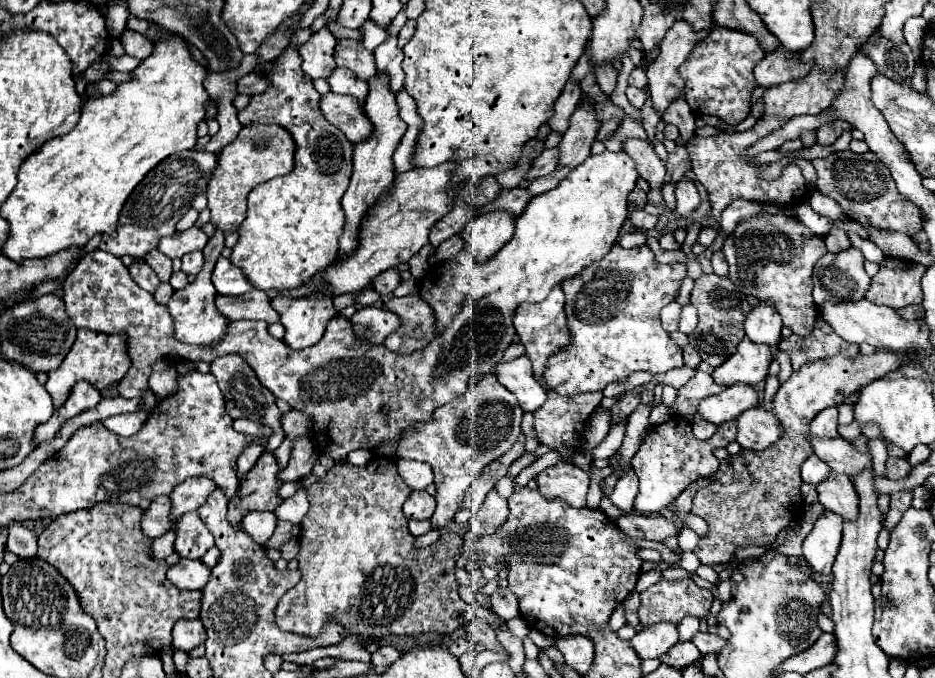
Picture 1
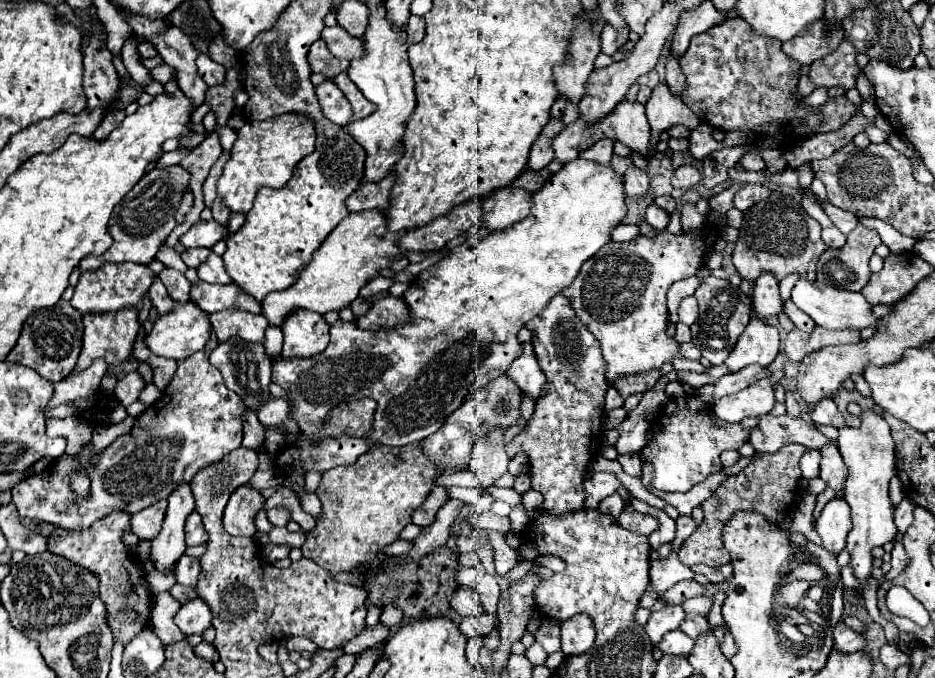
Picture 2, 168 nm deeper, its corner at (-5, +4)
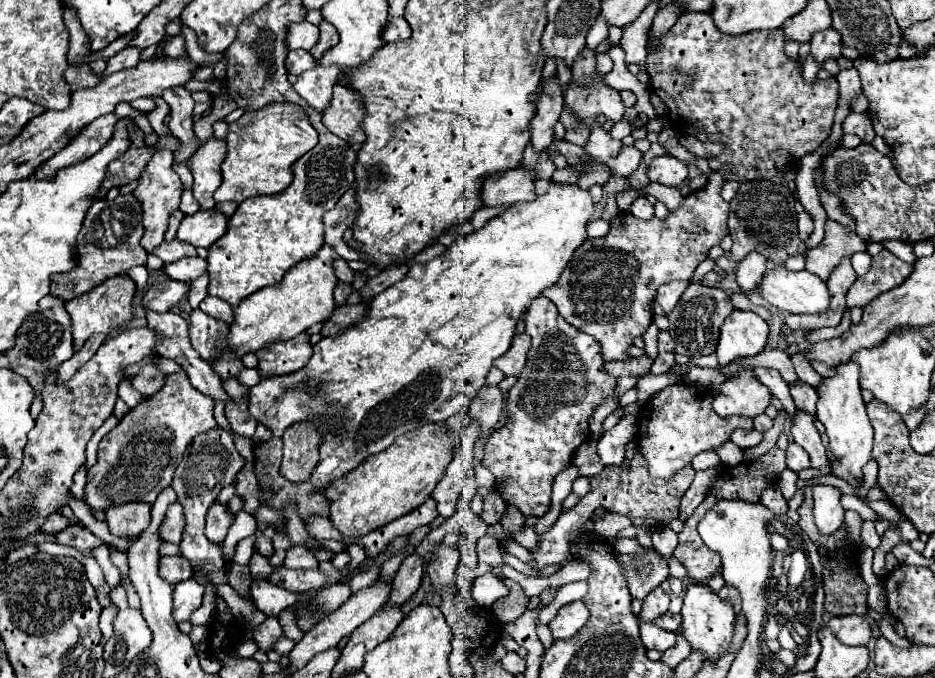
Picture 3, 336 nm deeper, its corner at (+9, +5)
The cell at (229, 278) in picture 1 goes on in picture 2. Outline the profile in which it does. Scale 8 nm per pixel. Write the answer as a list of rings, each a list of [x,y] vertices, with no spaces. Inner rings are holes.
[[[215,252],[209,254],[209,258],[197,268],[197,272],[199,272],[199,278],[203,282],[213,282],[213,284],[231,284],[233,282],[225,270],[223,258]]]

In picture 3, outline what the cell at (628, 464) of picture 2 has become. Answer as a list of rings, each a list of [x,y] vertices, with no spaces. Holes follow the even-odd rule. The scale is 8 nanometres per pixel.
[[[625,415],[621,421],[611,429],[605,431],[597,443],[597,455],[601,457],[603,465],[619,465],[625,461],[625,445],[637,433],[637,417]]]

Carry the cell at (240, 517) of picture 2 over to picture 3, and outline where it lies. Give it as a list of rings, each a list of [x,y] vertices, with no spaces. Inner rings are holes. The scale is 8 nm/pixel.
[[[211,505],[209,513],[207,513],[207,525],[205,525],[205,537],[211,543],[221,543],[227,535],[227,529],[231,527],[231,523],[235,521],[233,515],[227,513],[227,509],[223,505]]]

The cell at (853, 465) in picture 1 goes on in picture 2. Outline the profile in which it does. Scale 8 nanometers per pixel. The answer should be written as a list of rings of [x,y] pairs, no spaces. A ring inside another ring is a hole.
[[[789,414],[759,416],[759,424],[755,426],[755,430],[751,430],[749,436],[749,444],[755,448],[755,452],[777,452],[781,446],[791,442],[799,442],[805,448],[813,450],[821,450],[823,446],[831,444],[831,440],[821,434],[817,426]]]

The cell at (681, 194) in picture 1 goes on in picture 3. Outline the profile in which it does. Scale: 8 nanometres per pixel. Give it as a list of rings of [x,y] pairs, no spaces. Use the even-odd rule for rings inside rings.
[[[661,155],[649,163],[647,177],[661,185],[679,187],[687,179],[687,165],[671,155]]]

